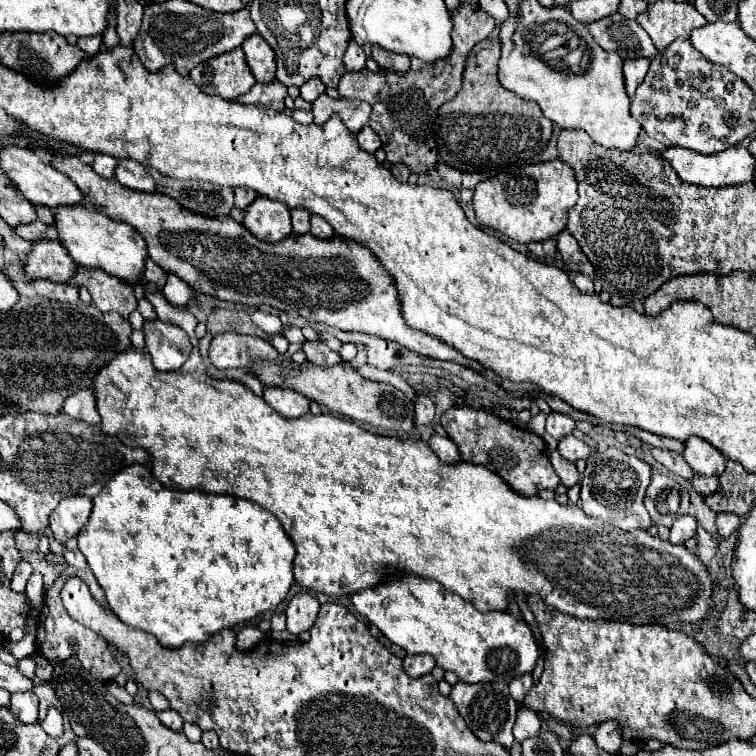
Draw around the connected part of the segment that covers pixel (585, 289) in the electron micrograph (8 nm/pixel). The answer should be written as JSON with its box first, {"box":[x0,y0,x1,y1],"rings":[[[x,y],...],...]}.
{"box":[573,275,595,295],"rings":[[[575,275],[573,283],[577,285],[577,289],[579,289],[581,293],[587,293],[587,295],[593,295],[593,293],[595,293],[595,289],[593,289],[593,279],[589,279],[589,277],[585,277],[585,275]]]}

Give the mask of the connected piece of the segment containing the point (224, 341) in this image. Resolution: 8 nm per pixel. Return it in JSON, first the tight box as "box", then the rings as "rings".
{"box":[209,333,281,369],"rings":[[[219,333],[211,339],[209,359],[217,369],[249,369],[253,359],[281,361],[281,355],[271,343],[259,337],[241,333]]]}

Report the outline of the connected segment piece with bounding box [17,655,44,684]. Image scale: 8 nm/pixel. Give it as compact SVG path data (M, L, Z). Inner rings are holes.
M31 655L29 657L25 657L25 659L21 659L18 661L17 668L24 674L26 677L31 679L34 684L43 684L35 675L35 662L31 659Z

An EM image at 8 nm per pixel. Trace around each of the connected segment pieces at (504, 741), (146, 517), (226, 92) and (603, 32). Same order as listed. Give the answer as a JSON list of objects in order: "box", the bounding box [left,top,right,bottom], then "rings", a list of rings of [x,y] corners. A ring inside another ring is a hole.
[{"box":[451,683,515,749],"rings":[[[457,683],[451,691],[451,701],[455,703],[459,715],[467,721],[469,729],[485,743],[497,741],[499,745],[511,749],[513,745],[513,725],[515,725],[515,701],[509,695],[507,685],[503,683],[481,683],[481,685],[467,685]]]},{"box":[77,465,295,647],"rings":[[[129,465],[123,471],[119,471],[109,483],[105,483],[101,493],[93,499],[91,517],[89,517],[87,525],[79,531],[77,541],[79,541],[79,551],[85,555],[85,559],[89,563],[89,569],[97,577],[101,589],[105,591],[111,611],[129,627],[153,633],[159,639],[159,643],[167,645],[167,647],[181,647],[187,641],[189,643],[205,643],[205,639],[209,639],[211,635],[215,635],[217,631],[221,631],[225,627],[235,627],[265,611],[275,609],[285,599],[285,595],[289,593],[289,587],[293,583],[293,571],[291,571],[293,557],[295,557],[293,543],[289,543],[289,535],[285,535],[283,527],[277,523],[277,519],[273,519],[273,515],[267,515],[267,511],[261,511],[261,507],[257,507],[255,503],[237,499],[237,497],[201,495],[199,491],[171,491],[153,477],[153,471],[149,465]]]},{"box":[189,47,255,99],"rings":[[[241,47],[199,63],[189,77],[203,93],[219,95],[221,99],[235,99],[255,85]]]},{"box":[587,13,657,59],"rings":[[[621,13],[593,21],[587,25],[587,29],[605,51],[615,51],[623,59],[657,55],[655,45],[651,43],[649,35],[639,27],[639,23],[625,19]]]}]

